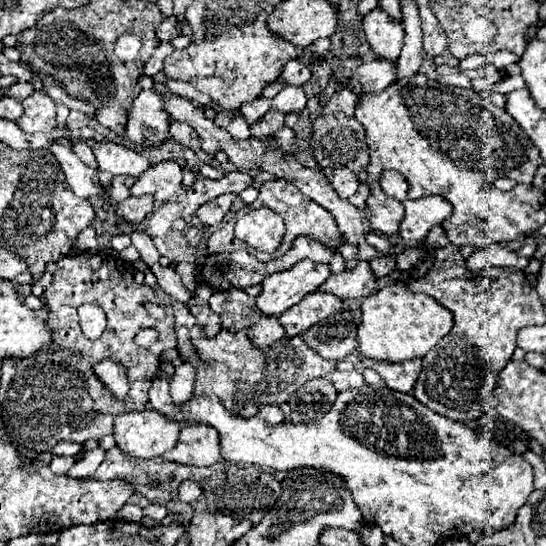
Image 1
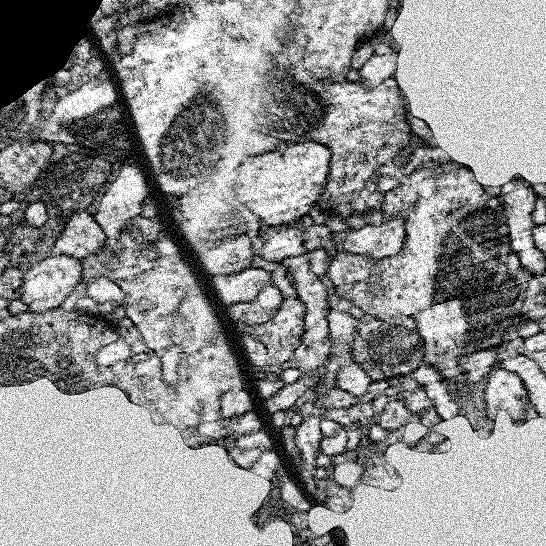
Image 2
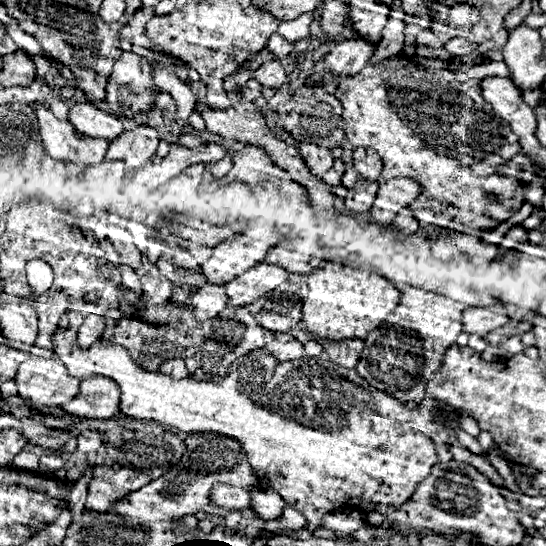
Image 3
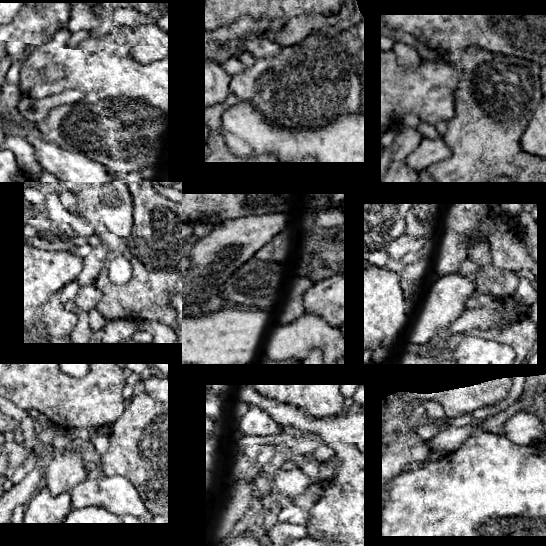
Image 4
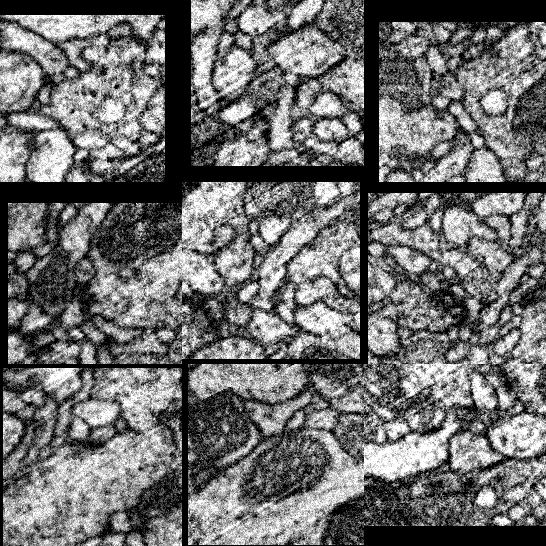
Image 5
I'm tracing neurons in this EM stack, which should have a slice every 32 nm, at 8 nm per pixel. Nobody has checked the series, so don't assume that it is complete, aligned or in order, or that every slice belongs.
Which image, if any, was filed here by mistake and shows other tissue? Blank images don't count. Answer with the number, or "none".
none

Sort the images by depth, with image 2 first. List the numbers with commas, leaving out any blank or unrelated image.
2, 5, 1, 3, 4

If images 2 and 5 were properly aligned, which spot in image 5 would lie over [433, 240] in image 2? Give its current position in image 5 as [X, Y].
[164, 262]

